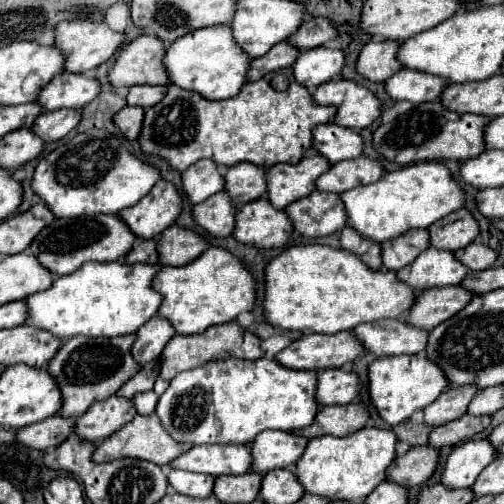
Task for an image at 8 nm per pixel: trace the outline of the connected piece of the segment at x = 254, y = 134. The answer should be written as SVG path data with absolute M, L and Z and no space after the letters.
M282 68L280 72L290 78L288 90L274 90L270 82L276 72L270 72L258 82L248 82L240 96L230 100L206 100L198 92L170 86L164 100L146 110L140 132L144 156L166 158L180 172L202 158L210 158L218 166L234 166L238 162L266 166L278 162L298 164L304 152L312 148L314 126L330 122L338 108L316 104L310 90L296 82L290 68Z

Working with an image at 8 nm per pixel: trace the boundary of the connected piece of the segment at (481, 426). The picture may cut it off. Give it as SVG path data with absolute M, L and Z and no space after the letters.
M462 416L458 420L446 422L442 426L436 426L430 434L428 444L436 446L436 448L444 448L444 446L454 446L460 444L464 440L470 440L472 436L480 434L482 430L486 430L490 426L490 416Z

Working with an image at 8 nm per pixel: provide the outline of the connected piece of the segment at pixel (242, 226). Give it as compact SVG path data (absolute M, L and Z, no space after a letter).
M268 198L252 200L238 210L234 238L258 248L282 248L294 232L284 210L276 210Z

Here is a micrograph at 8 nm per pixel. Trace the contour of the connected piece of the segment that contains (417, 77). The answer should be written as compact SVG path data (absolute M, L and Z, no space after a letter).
M400 70L390 80L386 80L386 90L394 100L410 100L410 102L430 102L438 100L442 90L446 88L446 80L442 76L432 76L420 70Z

